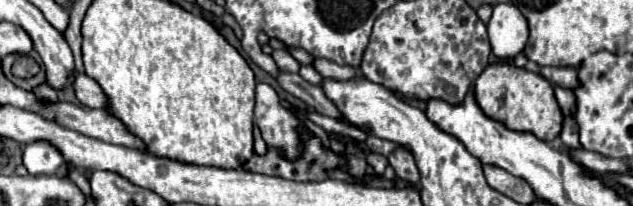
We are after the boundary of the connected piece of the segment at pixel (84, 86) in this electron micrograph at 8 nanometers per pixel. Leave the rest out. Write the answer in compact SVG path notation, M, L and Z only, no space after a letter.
M77 74L73 88L75 88L75 94L83 106L87 106L87 108L109 108L109 98L101 90L101 86L93 78L89 78L87 74Z

